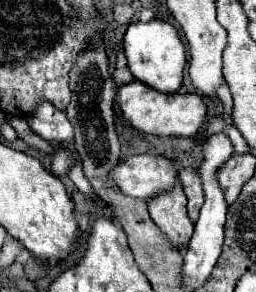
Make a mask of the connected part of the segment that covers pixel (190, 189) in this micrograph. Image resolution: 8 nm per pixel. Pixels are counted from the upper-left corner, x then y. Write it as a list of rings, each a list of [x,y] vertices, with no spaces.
[[[182,168],[180,170],[180,184],[184,188],[184,194],[188,198],[188,216],[192,222],[198,220],[198,212],[200,212],[200,206],[204,204],[204,192],[202,192],[202,182],[196,174],[196,170],[192,168]]]

